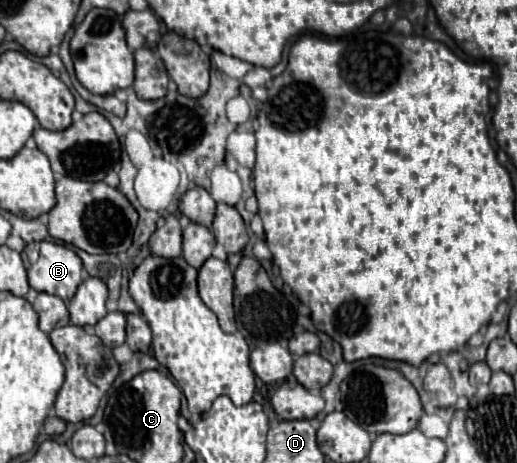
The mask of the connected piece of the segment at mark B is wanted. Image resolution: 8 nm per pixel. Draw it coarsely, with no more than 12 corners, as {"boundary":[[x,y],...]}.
{"boundary":[[66,245],[22,251],[30,287],[64,303],[82,283],[82,261]]}

